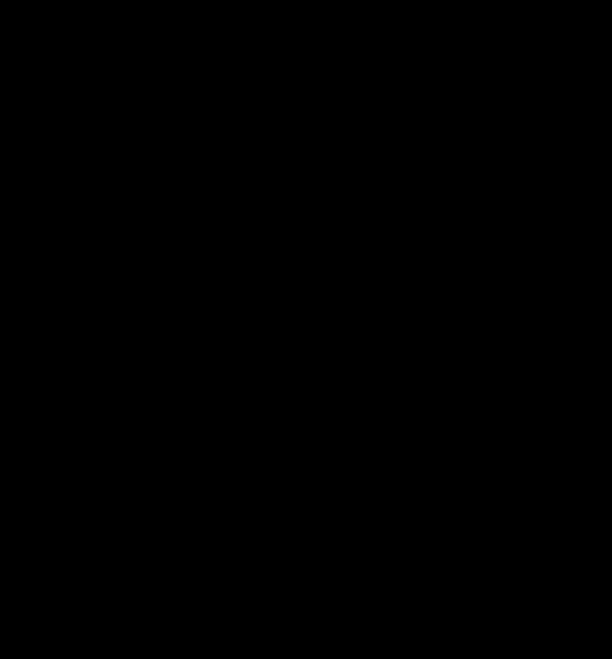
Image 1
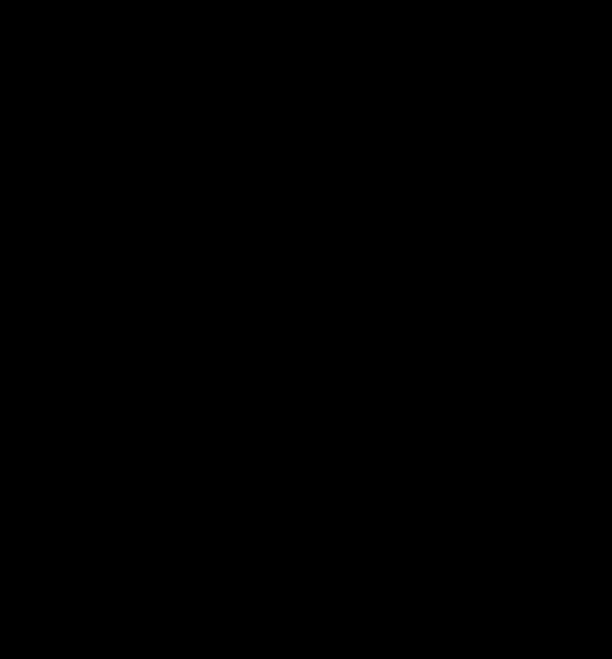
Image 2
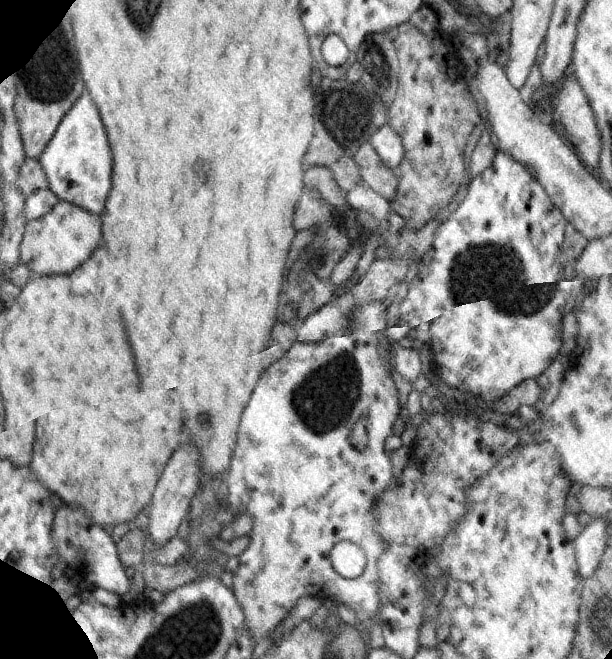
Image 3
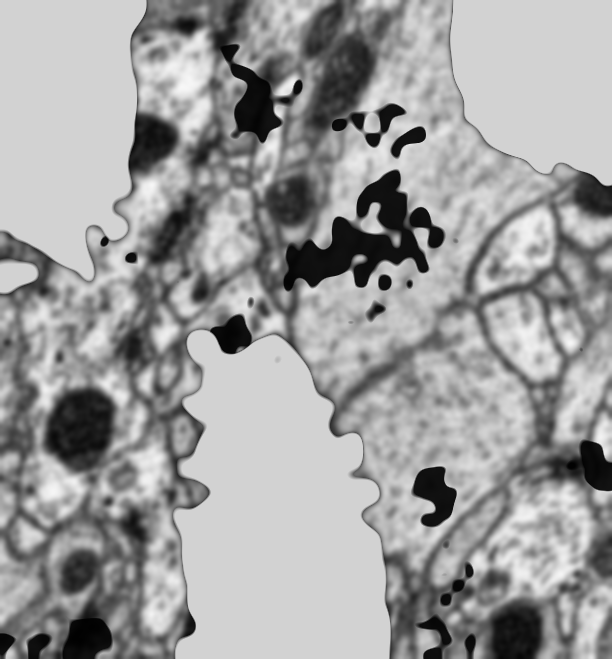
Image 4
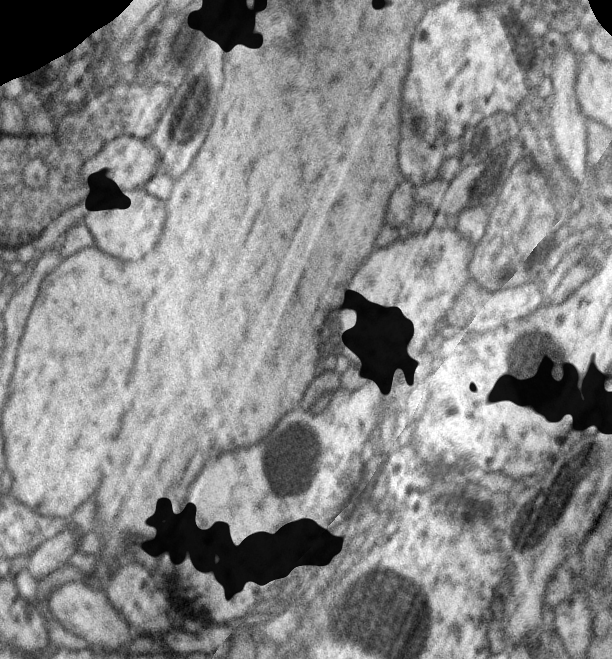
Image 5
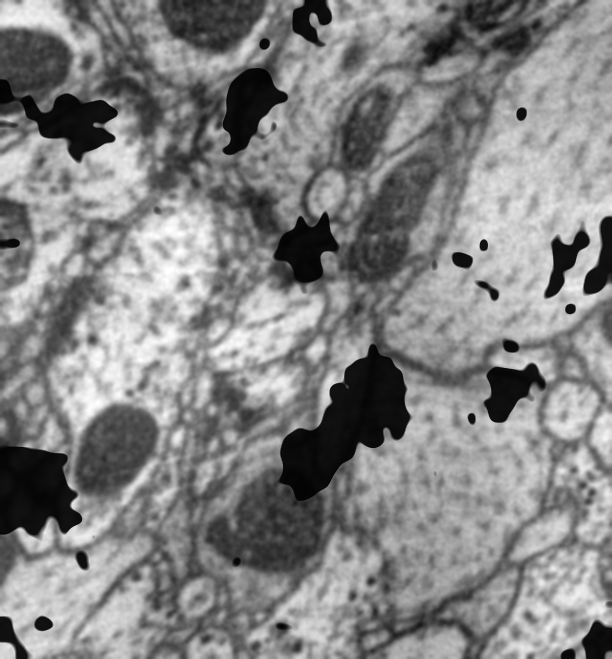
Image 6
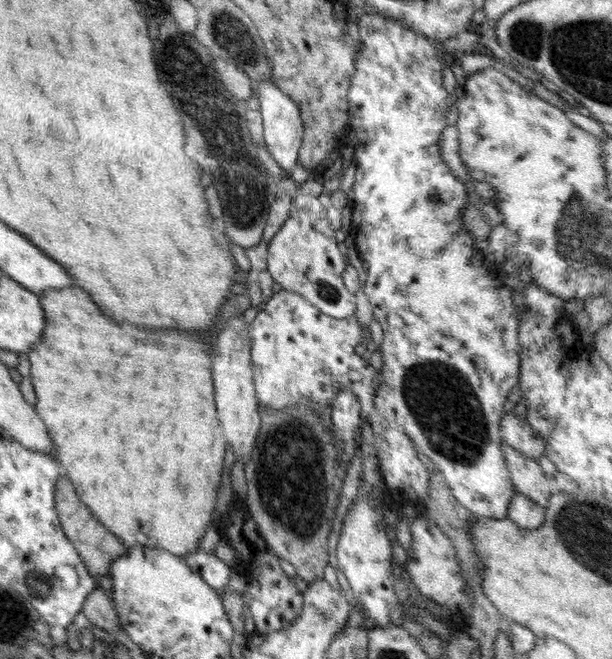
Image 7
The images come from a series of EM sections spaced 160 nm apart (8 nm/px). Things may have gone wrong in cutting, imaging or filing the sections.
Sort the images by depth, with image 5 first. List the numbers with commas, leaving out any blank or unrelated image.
5, 3, 4, 7, 6

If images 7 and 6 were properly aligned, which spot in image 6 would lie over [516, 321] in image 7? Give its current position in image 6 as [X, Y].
[51, 349]

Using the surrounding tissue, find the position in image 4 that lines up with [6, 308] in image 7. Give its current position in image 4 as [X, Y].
[529, 316]

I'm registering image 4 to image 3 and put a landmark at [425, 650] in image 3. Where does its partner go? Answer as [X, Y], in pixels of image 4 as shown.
[8, 513]

